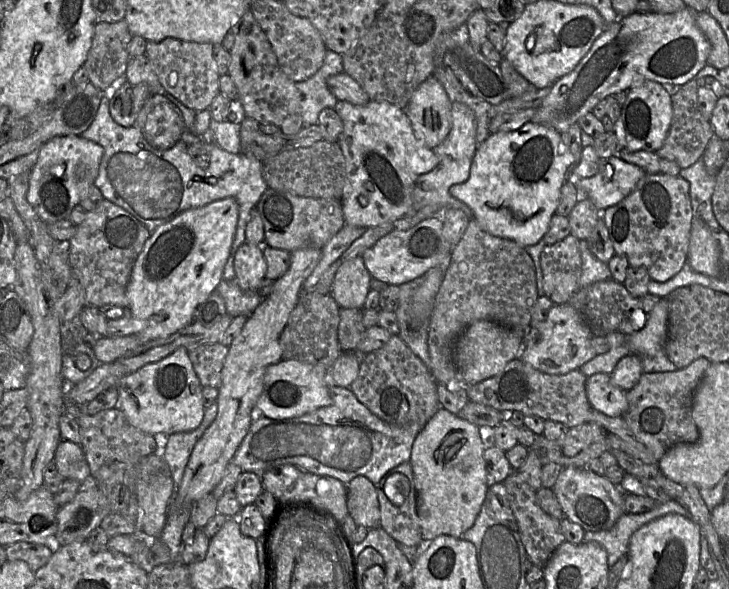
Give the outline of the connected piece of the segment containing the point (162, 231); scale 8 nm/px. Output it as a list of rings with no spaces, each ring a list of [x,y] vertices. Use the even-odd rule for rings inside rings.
[[[227,197],[201,207],[188,209],[151,233],[134,263],[127,286],[129,300],[127,313],[140,321],[141,329],[136,335],[142,343],[167,338],[192,323],[196,308],[215,291],[223,279],[223,271],[230,256],[238,216],[237,201],[232,197]]]

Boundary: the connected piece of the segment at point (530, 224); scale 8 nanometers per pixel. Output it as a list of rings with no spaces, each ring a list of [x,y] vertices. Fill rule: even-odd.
[[[528,122],[515,131],[490,134],[482,143],[478,145],[471,164],[470,176],[468,180],[461,184],[452,185],[449,189],[449,193],[452,197],[466,203],[472,209],[474,219],[477,220],[483,230],[494,236],[511,239],[525,248],[538,243],[547,232],[550,220],[556,213],[556,209],[560,202],[562,185],[565,183],[568,175],[570,174],[571,168],[574,166],[575,157],[561,139],[561,133],[548,125]]]

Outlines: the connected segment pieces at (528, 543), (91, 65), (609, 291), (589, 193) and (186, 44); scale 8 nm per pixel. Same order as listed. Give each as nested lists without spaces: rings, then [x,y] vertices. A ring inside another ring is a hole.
[[[513,470],[502,483],[506,488],[510,508],[516,519],[526,553],[535,566],[544,569],[557,548],[566,541],[561,530],[561,520],[548,515],[541,509],[537,500],[537,491],[524,481],[516,470]]]
[[[125,19],[114,23],[96,22],[92,45],[83,65],[96,88],[105,91],[114,80],[125,75],[131,38]]]
[[[613,278],[579,288],[567,303],[581,314],[594,336],[606,336],[611,332],[628,336],[642,330],[647,322],[648,313],[644,312],[641,299],[633,297],[623,284]]]
[[[614,155],[605,162],[614,168],[611,179],[606,177],[606,168],[601,160],[596,175],[576,182],[580,194],[589,198],[601,212],[626,198],[646,175],[640,167],[624,161],[619,156]]]
[[[168,37],[160,42],[147,41],[145,55],[164,90],[187,108],[199,112],[208,109],[220,93],[213,46]]]

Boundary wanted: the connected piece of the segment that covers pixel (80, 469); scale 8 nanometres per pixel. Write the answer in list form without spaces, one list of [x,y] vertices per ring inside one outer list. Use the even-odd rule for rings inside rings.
[[[62,439],[55,451],[54,462],[64,479],[73,479],[81,486],[97,485],[90,477],[90,468],[80,445]]]

